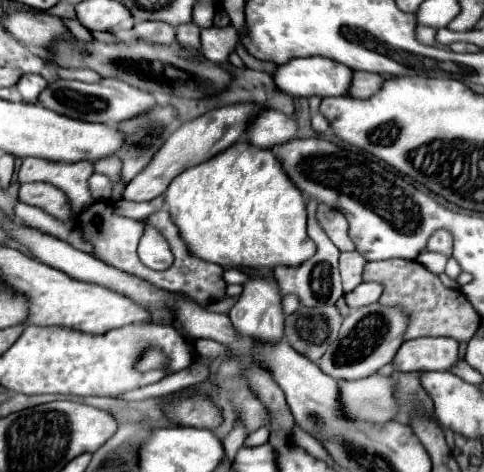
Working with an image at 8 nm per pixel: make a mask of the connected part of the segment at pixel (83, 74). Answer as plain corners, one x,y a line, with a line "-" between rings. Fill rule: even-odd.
57,69
57,75
61,79
77,79
85,83
95,83
97,79
101,79
95,71
89,71
89,69

